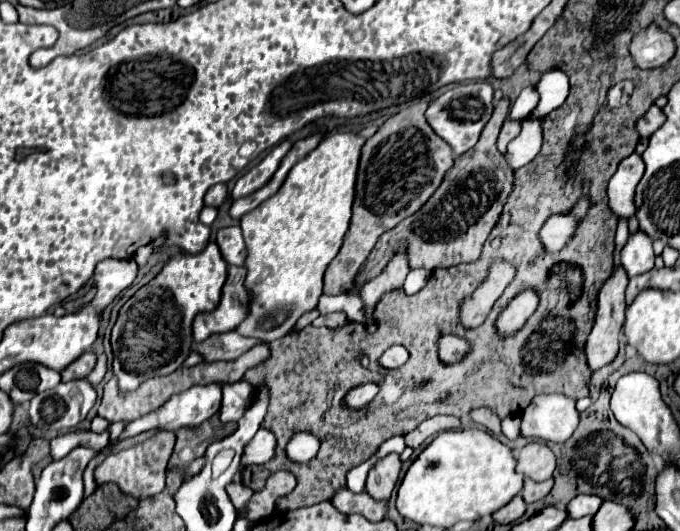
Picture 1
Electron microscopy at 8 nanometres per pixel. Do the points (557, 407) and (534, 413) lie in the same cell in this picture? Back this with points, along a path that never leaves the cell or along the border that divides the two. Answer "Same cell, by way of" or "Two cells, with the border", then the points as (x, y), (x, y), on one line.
Same cell, by way of (546, 410)

